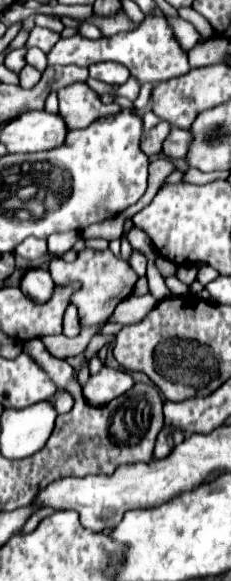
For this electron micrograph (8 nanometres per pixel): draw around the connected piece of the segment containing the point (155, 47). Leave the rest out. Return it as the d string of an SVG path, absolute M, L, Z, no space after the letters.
M145 17L145 21L129 33L117 33L111 37L99 37L99 39L87 39L81 35L73 35L67 39L59 39L55 43L55 47L47 53L49 65L79 65L79 67L89 67L93 63L101 63L101 61L117 61L121 65L125 65L131 73L131 77L135 77L139 81L139 85L145 83L159 83L159 81L167 81L171 77L179 77L185 75L191 67L187 63L187 51L183 51L179 47L179 43L173 37L173 31L167 27L165 17Z

